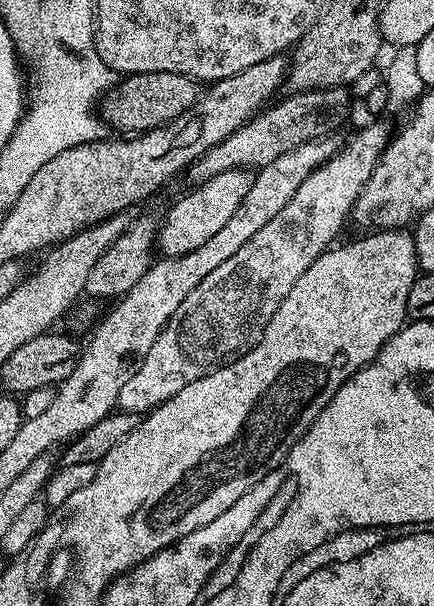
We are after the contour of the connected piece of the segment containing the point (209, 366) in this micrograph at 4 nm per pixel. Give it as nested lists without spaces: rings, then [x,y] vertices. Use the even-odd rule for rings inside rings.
[[[374,120],[371,126],[366,126],[347,146],[343,145],[338,153],[321,162],[314,171],[296,188],[296,193],[236,256],[231,256],[229,260],[224,260],[216,272],[211,272],[188,292],[184,304],[176,308],[176,312],[168,320],[168,324],[156,336],[156,344],[148,348],[146,354],[141,355],[140,363],[142,367],[135,369],[124,380],[124,388],[120,388],[117,409],[119,411],[145,416],[154,409],[155,406],[162,405],[180,388],[184,388],[189,382],[194,382],[200,376],[208,376],[214,370],[234,362],[240,356],[244,356],[255,344],[264,336],[266,325],[272,320],[276,308],[292,292],[292,284],[304,276],[304,272],[313,262],[318,259],[325,250],[331,249],[334,237],[342,230],[342,225],[348,222],[357,202],[364,184],[368,182],[368,176],[372,174],[372,168],[376,166],[392,130],[389,130],[384,123]]]

